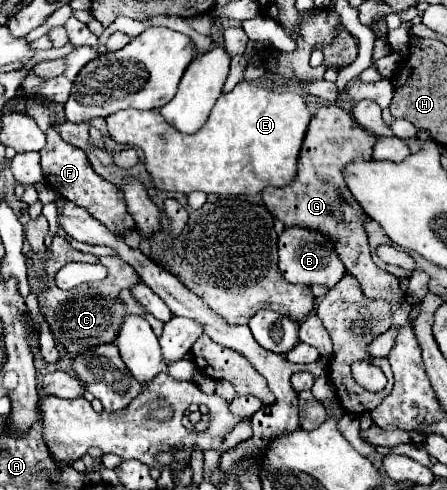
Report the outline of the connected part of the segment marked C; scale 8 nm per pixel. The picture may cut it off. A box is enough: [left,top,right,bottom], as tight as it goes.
[36,236,140,358]

